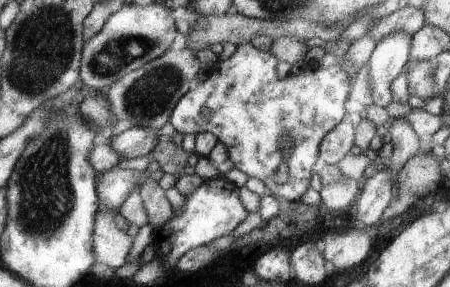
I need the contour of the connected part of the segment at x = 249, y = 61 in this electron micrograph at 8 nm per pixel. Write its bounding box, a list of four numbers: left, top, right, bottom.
[170,42,348,206]

